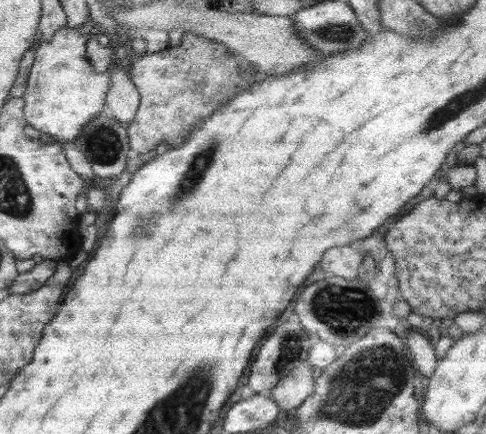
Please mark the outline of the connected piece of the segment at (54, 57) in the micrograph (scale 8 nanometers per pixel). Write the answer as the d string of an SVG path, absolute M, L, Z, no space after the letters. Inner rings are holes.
M59 28L50 40L39 39L35 61L23 94L26 123L53 137L57 144L74 143L83 126L106 111L105 96L111 86L111 71L97 73L87 57L88 30Z

